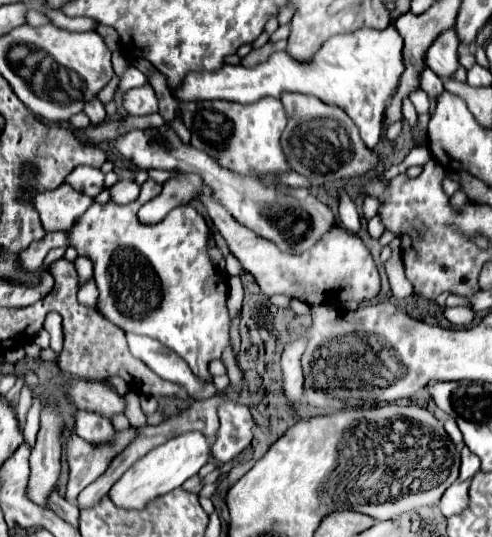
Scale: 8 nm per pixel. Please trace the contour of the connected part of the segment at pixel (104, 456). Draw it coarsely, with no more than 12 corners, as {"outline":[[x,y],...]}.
{"outline":[[136,428],[116,432],[112,446],[68,440],[70,480],[66,500],[102,476],[112,458],[134,440]]}

